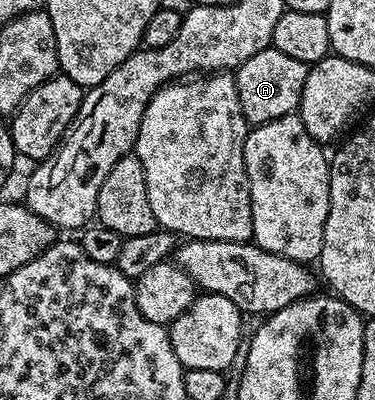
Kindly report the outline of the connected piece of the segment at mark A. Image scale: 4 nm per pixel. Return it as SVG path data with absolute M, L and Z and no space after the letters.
M273 48L256 52L252 60L244 60L244 64L238 67L234 74L234 79L236 92L240 96L240 108L244 112L247 123L259 126L285 114L295 113L309 71L310 66L307 63L292 60L292 56L284 56L284 52Z

